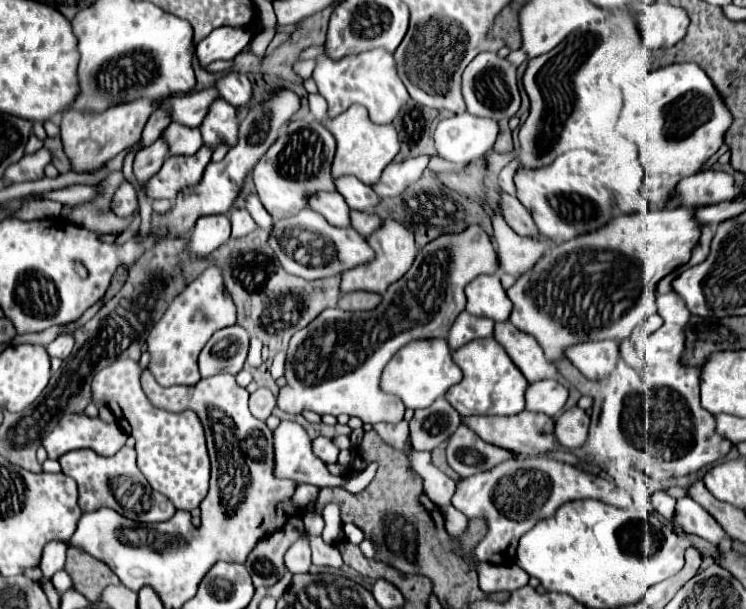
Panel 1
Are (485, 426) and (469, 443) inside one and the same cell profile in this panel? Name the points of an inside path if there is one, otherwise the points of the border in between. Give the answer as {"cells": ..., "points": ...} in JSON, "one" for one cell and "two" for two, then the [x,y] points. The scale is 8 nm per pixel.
{"cells":"two","points":[[461,424],[471,429],[476,435],[479,435],[479,438],[486,441],[486,443],[493,443],[498,447],[506,448],[508,451],[516,452]]}

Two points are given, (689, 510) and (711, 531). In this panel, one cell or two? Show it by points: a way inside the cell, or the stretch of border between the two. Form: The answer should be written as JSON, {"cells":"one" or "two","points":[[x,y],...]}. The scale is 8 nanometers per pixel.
{"cells":"one","points":[[700,521]]}

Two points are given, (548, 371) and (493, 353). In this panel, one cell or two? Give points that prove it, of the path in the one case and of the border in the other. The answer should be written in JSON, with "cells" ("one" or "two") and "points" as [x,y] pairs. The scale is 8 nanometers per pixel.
{"cells":"two","points":[[493,336],[506,350],[514,365],[529,382]]}

